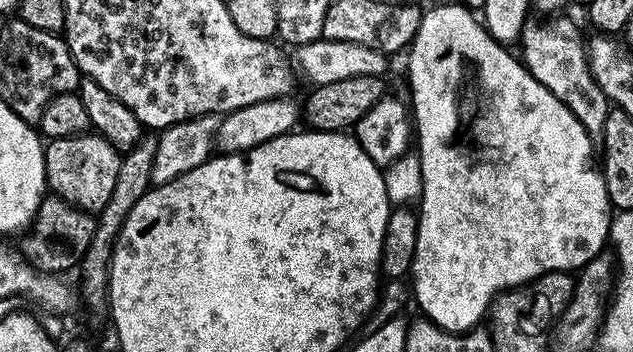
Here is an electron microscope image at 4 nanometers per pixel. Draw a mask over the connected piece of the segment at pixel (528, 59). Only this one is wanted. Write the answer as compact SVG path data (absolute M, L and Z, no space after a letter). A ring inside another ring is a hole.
M547 17L539 21L543 23L528 21L524 25L521 36L521 62L537 82L545 85L545 89L549 89L549 93L553 93L553 97L557 97L557 101L561 101L561 105L565 105L569 113L573 113L573 117L581 121L592 140L599 141L603 138L609 100L591 72L585 35L583 39L578 25L573 20L563 18Z

